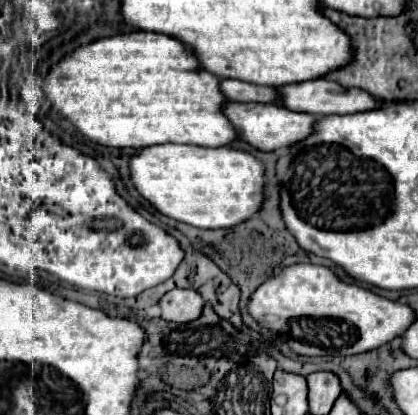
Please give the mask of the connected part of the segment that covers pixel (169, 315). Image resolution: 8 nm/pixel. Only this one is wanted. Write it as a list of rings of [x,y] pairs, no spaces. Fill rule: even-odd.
[[[170,290],[160,300],[162,318],[186,324],[200,318],[204,304],[204,298],[196,290]]]

